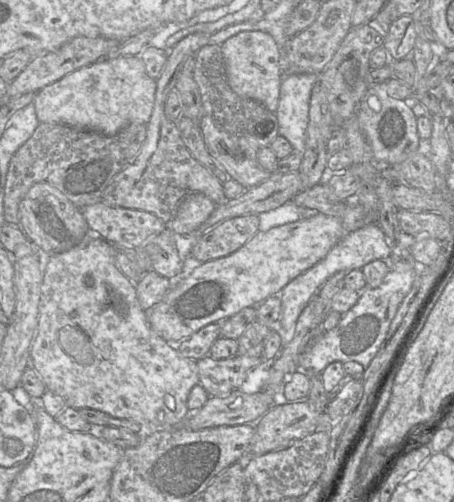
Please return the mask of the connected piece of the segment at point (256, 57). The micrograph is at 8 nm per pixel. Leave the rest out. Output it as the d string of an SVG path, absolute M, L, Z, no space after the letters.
M241 31L221 44L226 74L231 89L243 98L256 100L275 113L283 79L280 48L274 38L263 31Z

